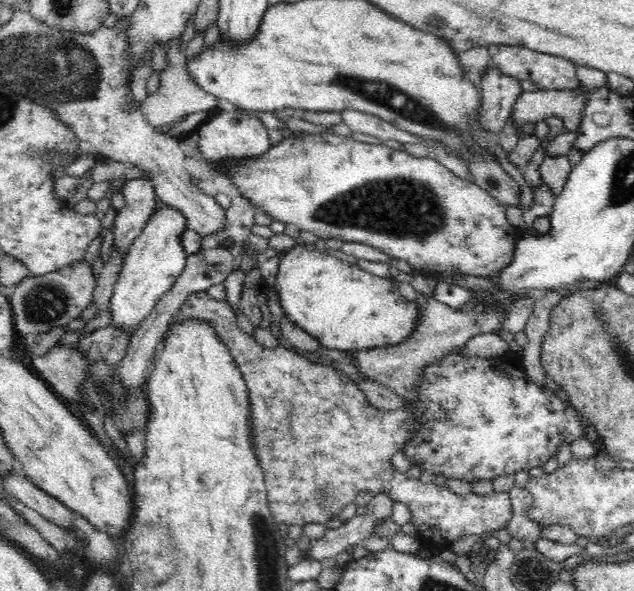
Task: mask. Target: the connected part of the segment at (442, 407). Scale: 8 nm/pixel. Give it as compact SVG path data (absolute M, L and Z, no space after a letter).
M456 351L430 364L422 372L416 391L416 402L406 405L418 411L422 426L402 452L411 460L412 468L419 465L423 472L429 472L432 476L441 474L448 479L466 480L470 484L479 478L492 482L502 474L515 474L516 471L544 466L551 456L556 456L559 444L571 444L578 437L586 438L584 425L590 426L573 406L564 405L546 385L542 388L529 382L522 358L510 354L470 359Z

